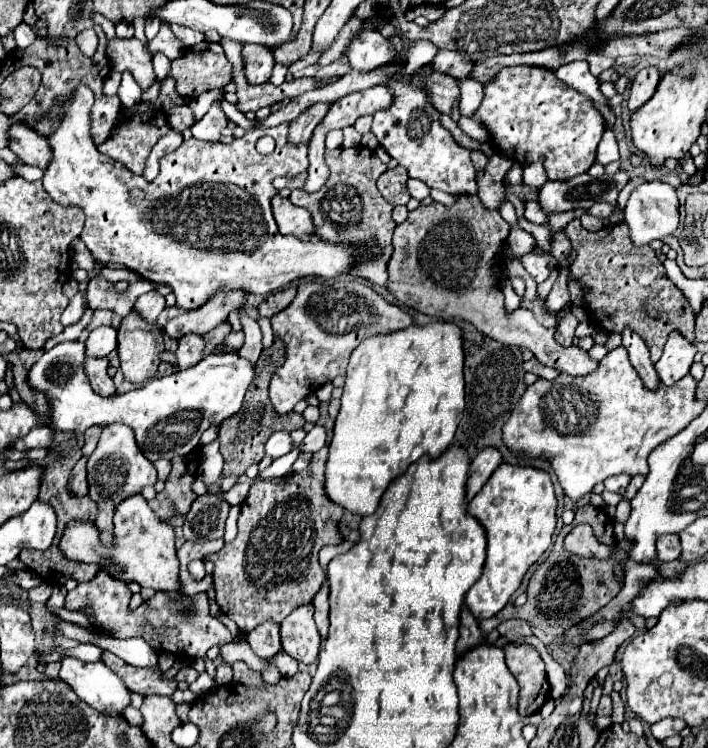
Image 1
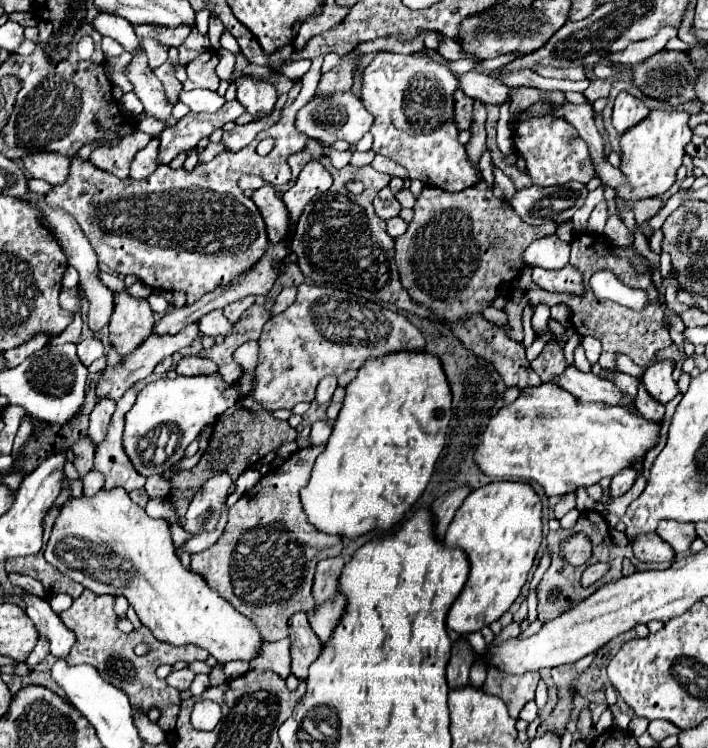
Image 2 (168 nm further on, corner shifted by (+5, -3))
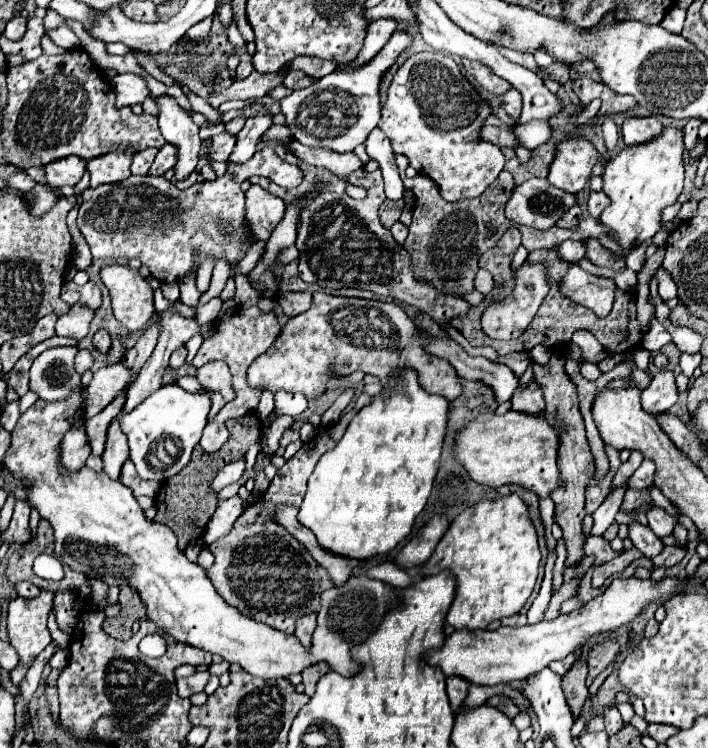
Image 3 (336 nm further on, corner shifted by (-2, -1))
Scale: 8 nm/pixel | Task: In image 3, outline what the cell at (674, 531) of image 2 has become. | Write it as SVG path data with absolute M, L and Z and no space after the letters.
M651 508L647 512L647 518L651 522L651 530L659 536L659 538L665 538L665 536L671 536L675 526L677 526L677 518L671 516L669 512L665 512L663 508Z

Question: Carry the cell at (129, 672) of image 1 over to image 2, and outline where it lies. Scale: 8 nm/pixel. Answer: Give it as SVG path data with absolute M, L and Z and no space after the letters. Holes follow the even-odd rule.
M84 590L74 604L60 614L60 620L64 622L64 626L76 636L76 644L72 646L70 654L66 656L68 666L76 666L76 664L90 664L94 666L100 676L124 690L124 694L130 700L132 706L132 718L136 716L138 710L142 710L144 714L148 714L150 708L158 708L160 710L160 718L158 718L158 726L164 732L174 732L176 728L176 718L180 712L180 692L176 692L174 688L170 688L166 684L166 680L158 680L156 678L156 668L160 664L176 664L176 662L183 661L190 663L193 661L208 660L208 652L200 650L198 646L168 646L166 642L160 642L156 638L152 638L150 630L144 630L144 626L138 632L120 632L116 628L118 618L114 614L114 596L98 596L90 590ZM136 644L148 644L150 646L150 654L146 656L136 656L134 654L134 646Z

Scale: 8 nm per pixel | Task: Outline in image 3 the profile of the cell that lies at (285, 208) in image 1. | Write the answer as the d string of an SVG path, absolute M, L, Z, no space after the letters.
M259 184L249 186L245 208L245 218L257 240L267 240L285 214L285 202Z

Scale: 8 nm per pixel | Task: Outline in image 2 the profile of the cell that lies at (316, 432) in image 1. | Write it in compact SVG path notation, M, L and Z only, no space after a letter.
M318 420L312 424L312 432L310 432L310 440L312 444L326 444L328 438L332 434L332 426L326 422L326 420Z

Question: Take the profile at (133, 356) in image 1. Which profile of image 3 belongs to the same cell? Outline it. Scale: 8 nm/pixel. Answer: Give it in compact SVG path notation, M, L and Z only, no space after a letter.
M125 264L105 266L101 270L101 280L111 294L111 306L117 322L127 332L141 330L155 314L153 288L149 282Z

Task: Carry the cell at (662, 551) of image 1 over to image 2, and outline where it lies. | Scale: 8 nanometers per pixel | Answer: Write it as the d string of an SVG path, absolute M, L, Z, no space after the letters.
M638 534L632 540L634 556L642 562L672 562L674 550L658 534Z

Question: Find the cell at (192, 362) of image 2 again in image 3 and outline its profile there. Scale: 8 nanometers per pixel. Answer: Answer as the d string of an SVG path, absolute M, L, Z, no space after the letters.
M207 362L207 364L203 364L203 368L197 368L195 376L203 388L219 392L227 402L235 396L233 386L231 386L231 372L229 372L227 364Z

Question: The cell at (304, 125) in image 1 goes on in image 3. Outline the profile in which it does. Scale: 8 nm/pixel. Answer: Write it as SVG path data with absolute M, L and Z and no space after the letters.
M375 20L369 24L367 28L367 36L363 40L363 46L359 50L359 56L353 60L353 62L347 62L347 64L341 64L337 66L337 72L339 70L353 70L353 68L361 68L363 64L367 64L369 60L373 60L381 48L387 44L387 40L391 38L391 34L397 30L397 22L395 20Z

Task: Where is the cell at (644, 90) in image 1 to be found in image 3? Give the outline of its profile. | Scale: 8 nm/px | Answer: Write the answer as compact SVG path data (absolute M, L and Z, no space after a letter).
M629 116L623 122L623 138L627 146L647 142L653 136L657 136L661 130L663 130L663 124L655 116L647 116L647 118Z

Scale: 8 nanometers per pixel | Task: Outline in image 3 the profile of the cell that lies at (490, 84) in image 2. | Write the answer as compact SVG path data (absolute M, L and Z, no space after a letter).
M509 90L509 92L503 94L503 110L517 120L517 116L521 112L521 96L519 96L519 92Z

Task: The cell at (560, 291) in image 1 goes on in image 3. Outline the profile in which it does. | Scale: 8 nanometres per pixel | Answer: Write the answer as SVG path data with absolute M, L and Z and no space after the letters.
M565 240L561 246L555 248L555 252L565 262L579 262L585 256L585 244L575 242L575 240Z

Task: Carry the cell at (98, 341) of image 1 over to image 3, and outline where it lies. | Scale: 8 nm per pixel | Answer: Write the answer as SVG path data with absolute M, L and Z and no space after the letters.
M81 348L81 350L77 352L77 356L75 356L75 368L77 368L77 372L83 374L87 368L91 368L91 364L93 364L93 354L91 354L91 350Z

